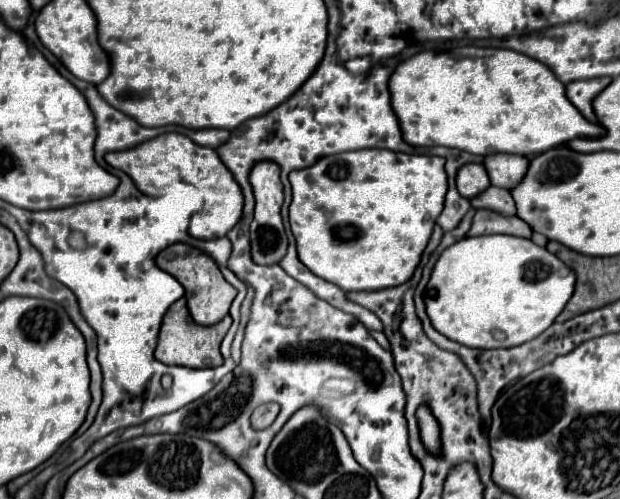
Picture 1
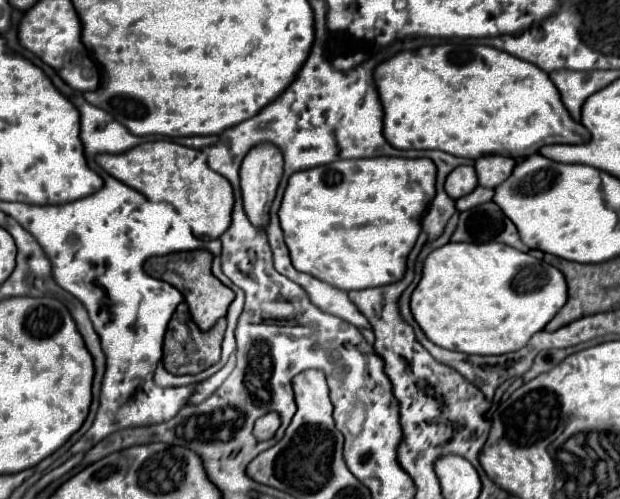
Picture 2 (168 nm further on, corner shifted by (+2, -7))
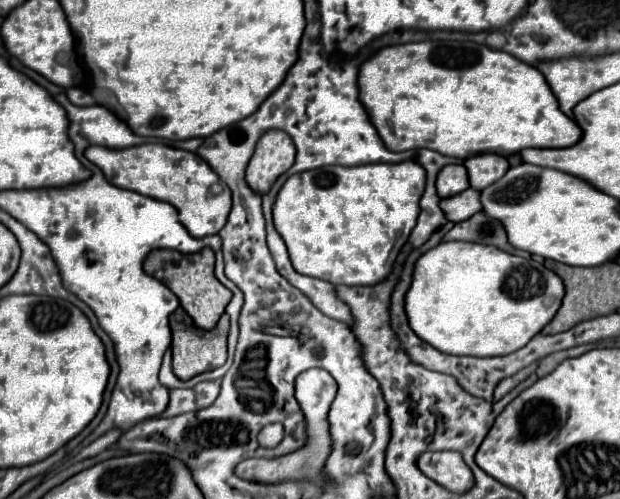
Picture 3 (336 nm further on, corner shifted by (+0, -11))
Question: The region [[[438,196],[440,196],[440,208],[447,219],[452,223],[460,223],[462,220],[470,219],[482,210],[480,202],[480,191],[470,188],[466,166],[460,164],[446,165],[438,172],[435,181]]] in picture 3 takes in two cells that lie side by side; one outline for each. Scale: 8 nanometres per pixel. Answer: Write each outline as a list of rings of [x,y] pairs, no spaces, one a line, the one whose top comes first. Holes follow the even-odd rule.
[[[446,165],[438,172],[435,181],[438,196],[449,198],[470,188],[466,166]]]
[[[474,188],[466,189],[449,198],[441,198],[439,204],[447,221],[452,223],[460,223],[462,220],[470,219],[471,215],[482,210],[480,191],[476,191]]]

